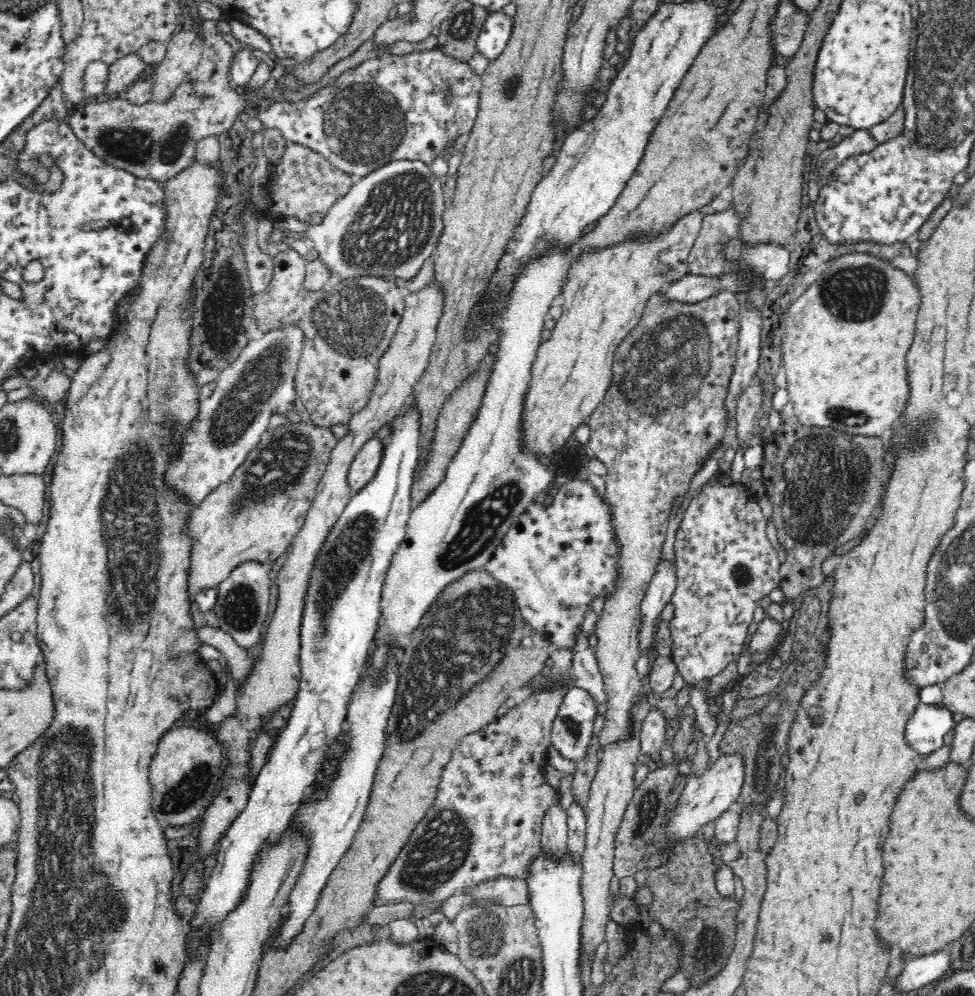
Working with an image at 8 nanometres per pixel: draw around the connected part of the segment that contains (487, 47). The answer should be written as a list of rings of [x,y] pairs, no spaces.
[[[502,9],[490,12],[480,28],[476,48],[489,60],[496,58],[508,41],[513,29],[514,17],[506,16]]]

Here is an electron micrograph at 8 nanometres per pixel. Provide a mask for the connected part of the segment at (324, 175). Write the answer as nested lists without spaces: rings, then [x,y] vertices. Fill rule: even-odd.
[[[287,141],[284,154],[277,160],[266,181],[262,202],[266,202],[266,214],[270,216],[273,224],[290,218],[308,223],[312,214],[321,214],[324,217],[333,202],[350,190],[355,179],[354,176],[334,167],[329,163],[329,159],[315,150]]]

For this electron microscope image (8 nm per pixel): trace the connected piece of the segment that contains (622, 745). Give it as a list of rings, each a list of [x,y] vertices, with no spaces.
[[[646,694],[646,699],[639,702],[634,710],[635,733],[631,740],[620,741],[619,744],[612,744],[606,748],[603,754],[603,761],[599,762],[597,774],[589,791],[589,800],[586,804],[586,832],[585,848],[580,855],[580,864],[583,866],[581,878],[581,893],[584,901],[583,922],[580,926],[580,956],[578,956],[578,971],[584,968],[596,952],[596,948],[605,942],[604,928],[610,920],[611,898],[610,880],[612,880],[612,858],[614,851],[614,838],[616,830],[620,826],[620,820],[625,814],[627,805],[636,790],[635,786],[635,761],[640,752],[640,722],[649,713],[653,705],[652,694]]]

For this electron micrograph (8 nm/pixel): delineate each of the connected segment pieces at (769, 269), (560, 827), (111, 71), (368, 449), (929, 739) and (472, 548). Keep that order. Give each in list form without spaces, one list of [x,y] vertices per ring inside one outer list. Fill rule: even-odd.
[[[736,239],[728,244],[727,260],[729,265],[730,260],[737,257],[743,258],[743,262],[751,263],[751,266],[755,266],[755,270],[759,270],[759,272],[761,272],[766,282],[772,283],[776,280],[784,278],[784,276],[788,274],[788,266],[790,266],[790,253],[791,249],[789,249],[789,247],[780,245],[762,244],[756,246],[756,248],[743,248],[742,244],[740,244],[740,239]]]
[[[557,792],[557,802],[547,811],[541,824],[541,845],[552,852],[564,854],[567,847],[567,812],[560,806],[561,796]]]
[[[136,53],[115,60],[108,65],[108,80],[103,94],[110,95],[111,98],[123,95],[127,88],[136,82],[136,78],[140,78],[146,66]]]
[[[373,436],[361,447],[349,470],[348,484],[351,486],[352,493],[364,488],[375,477],[383,461],[386,445],[386,442]]]
[[[920,703],[907,724],[907,741],[920,754],[930,755],[944,746],[944,736],[955,727],[958,717],[942,704]]]
[[[548,239],[543,249],[538,249],[521,264],[520,271],[517,272],[512,280],[512,290],[509,291],[505,306],[498,316],[498,318],[500,318],[497,332],[498,344],[496,350],[494,350],[492,354],[489,378],[484,386],[484,394],[481,395],[480,406],[477,407],[476,414],[473,415],[472,422],[469,423],[469,430],[465,432],[464,439],[461,440],[461,446],[456,450],[456,454],[452,456],[452,460],[450,460],[448,468],[445,470],[444,478],[440,480],[440,484],[438,484],[434,490],[430,491],[420,503],[414,505],[410,518],[406,524],[404,538],[398,545],[398,548],[396,548],[390,566],[388,566],[387,576],[382,586],[382,598],[380,598],[380,618],[378,618],[376,622],[376,633],[373,636],[373,642],[368,655],[365,656],[364,667],[362,668],[360,679],[356,684],[358,687],[366,684],[367,680],[367,684],[372,685],[372,688],[376,689],[382,685],[382,682],[387,680],[388,668],[390,668],[392,664],[396,664],[396,662],[402,660],[404,649],[406,649],[406,643],[404,642],[407,642],[411,634],[419,628],[424,616],[426,616],[431,606],[434,605],[434,602],[438,600],[443,590],[446,589],[448,585],[451,585],[452,582],[459,580],[464,574],[467,574],[468,571],[480,569],[490,561],[496,549],[499,548],[499,544],[503,541],[503,538],[507,536],[507,532],[518,520],[520,514],[528,508],[528,505],[532,505],[532,502],[534,502],[540,494],[546,494],[548,488],[550,488],[550,484],[552,484],[552,478],[554,478],[554,476],[552,476],[552,470],[550,470],[540,458],[536,458],[534,454],[524,452],[524,448],[520,446],[520,442],[522,442],[522,428],[524,428],[523,414],[524,409],[526,409],[527,392],[532,381],[532,366],[535,365],[536,353],[539,352],[539,348],[542,346],[540,334],[542,334],[544,330],[544,322],[546,322],[546,316],[549,314],[550,307],[560,302],[562,289],[566,284],[567,276],[574,260],[574,253],[572,252],[574,252],[573,243],[559,242],[559,239]]]

